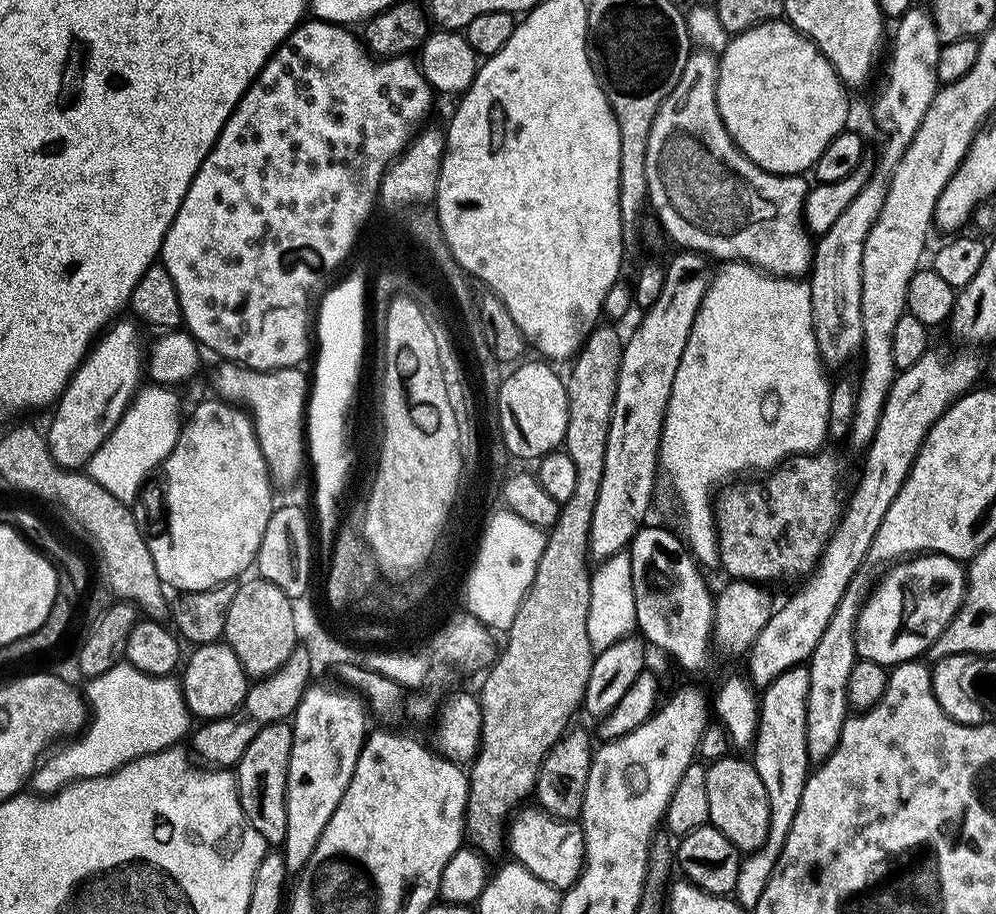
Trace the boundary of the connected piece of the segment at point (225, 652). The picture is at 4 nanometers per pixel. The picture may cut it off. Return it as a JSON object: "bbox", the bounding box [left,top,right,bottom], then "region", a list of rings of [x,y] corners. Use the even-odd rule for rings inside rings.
{"bbox":[182,642,250,722],"region":[[[223,642],[198,644],[191,651],[182,664],[182,687],[189,713],[193,717],[201,716],[199,719],[207,722],[221,720],[238,711],[250,687],[250,678],[244,672],[242,662],[238,662],[238,654]]]}

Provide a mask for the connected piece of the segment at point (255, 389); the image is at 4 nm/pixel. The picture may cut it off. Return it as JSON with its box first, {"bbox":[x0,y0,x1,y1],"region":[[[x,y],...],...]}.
{"bbox":[212,363,310,485],"region":[[[221,363],[221,368],[212,376],[216,387],[215,395],[225,402],[231,402],[245,409],[252,417],[252,425],[258,438],[258,446],[264,455],[268,475],[277,485],[292,484],[300,476],[300,467],[306,464],[306,405],[309,403],[310,380],[304,377],[304,368],[276,368],[273,372],[255,372],[243,364]]]}

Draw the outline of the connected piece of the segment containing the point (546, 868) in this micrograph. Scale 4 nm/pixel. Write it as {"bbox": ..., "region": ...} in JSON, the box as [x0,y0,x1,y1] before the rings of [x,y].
{"bbox":[507,807,584,890],"region":[[[521,807],[507,821],[507,851],[512,851],[510,856],[513,861],[520,863],[526,870],[530,870],[531,874],[536,875],[542,882],[549,883],[556,889],[566,890],[570,885],[576,883],[581,870],[584,869],[584,835],[582,830],[579,823],[554,820],[552,815],[544,811],[543,808],[531,807]]]}

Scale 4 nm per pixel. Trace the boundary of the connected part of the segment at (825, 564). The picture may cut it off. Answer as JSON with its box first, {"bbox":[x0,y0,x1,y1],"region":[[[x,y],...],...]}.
{"bbox":[746,350,980,689],"region":[[[929,350],[922,354],[922,358],[918,358],[918,362],[914,362],[914,366],[897,371],[896,381],[890,386],[890,394],[882,406],[882,418],[878,418],[878,430],[874,430],[874,438],[863,453],[864,469],[860,472],[860,481],[857,482],[852,497],[849,500],[847,497],[843,505],[840,520],[836,523],[836,529],[832,531],[832,537],[829,538],[824,553],[820,556],[820,563],[801,583],[805,584],[781,608],[779,605],[773,611],[766,626],[762,626],[758,638],[746,653],[746,661],[748,660],[746,676],[757,689],[767,688],[778,674],[803,665],[811,657],[814,646],[818,646],[818,638],[822,638],[822,630],[826,630],[830,618],[834,618],[834,610],[838,610],[838,602],[842,602],[842,594],[846,594],[846,586],[854,578],[854,574],[863,569],[864,559],[870,550],[870,542],[874,542],[874,534],[878,534],[878,526],[882,526],[882,518],[886,510],[890,510],[890,502],[896,497],[898,490],[902,490],[908,472],[912,469],[917,454],[920,453],[920,447],[924,445],[926,434],[932,429],[934,422],[938,422],[940,415],[977,383],[975,380],[980,376],[979,358],[971,356],[968,353],[971,351],[960,351],[964,352],[951,356],[948,352]]]}

